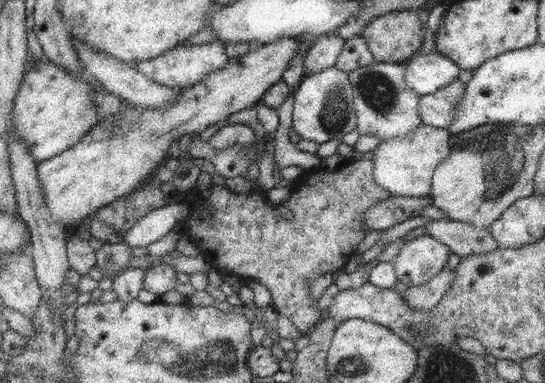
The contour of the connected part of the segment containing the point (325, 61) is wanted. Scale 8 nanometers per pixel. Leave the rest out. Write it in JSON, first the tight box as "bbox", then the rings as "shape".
{"bbox":[304,34,345,74],"shape":[[[322,34],[304,56],[305,74],[313,74],[332,67],[342,53],[345,40],[337,35]]]}

